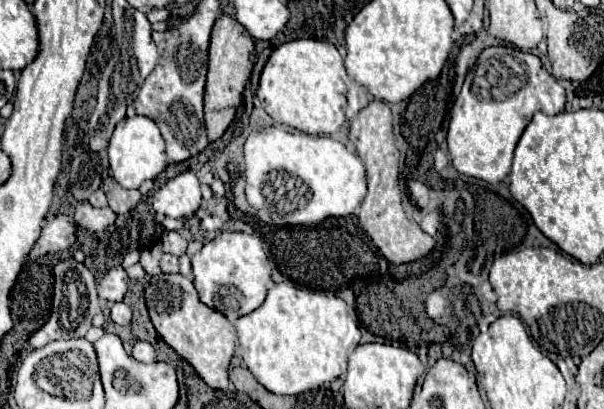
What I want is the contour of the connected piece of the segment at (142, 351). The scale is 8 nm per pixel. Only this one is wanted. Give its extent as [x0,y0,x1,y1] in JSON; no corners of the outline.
[132,341,156,363]

